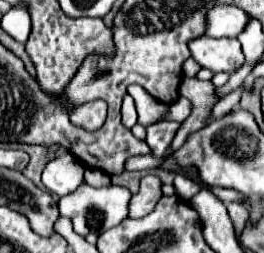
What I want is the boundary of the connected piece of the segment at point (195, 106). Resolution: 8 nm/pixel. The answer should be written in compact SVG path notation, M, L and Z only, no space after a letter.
M184 78L180 84L180 96L192 102L192 112L182 122L170 148L180 148L192 132L204 128L212 120L214 104L220 100L216 94L216 86L212 82L202 82L198 78Z

